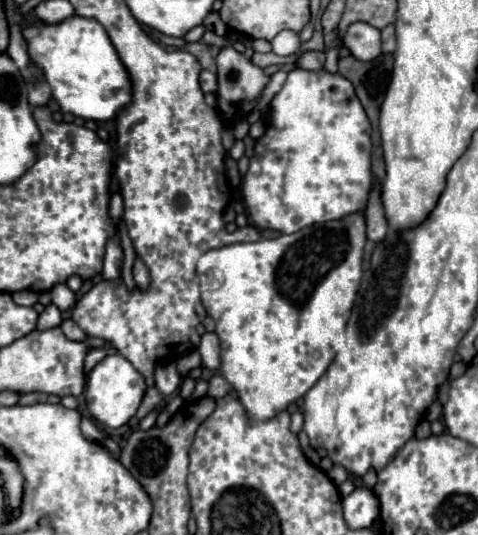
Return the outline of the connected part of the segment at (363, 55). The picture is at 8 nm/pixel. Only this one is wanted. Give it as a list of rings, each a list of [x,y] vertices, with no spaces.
[[[362,21],[352,23],[344,33],[344,47],[348,47],[350,53],[360,61],[376,59],[382,53],[380,45],[380,31]]]

